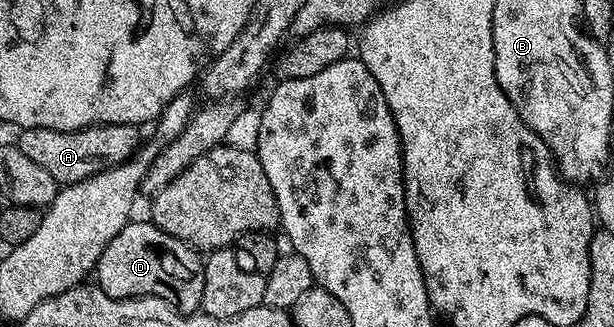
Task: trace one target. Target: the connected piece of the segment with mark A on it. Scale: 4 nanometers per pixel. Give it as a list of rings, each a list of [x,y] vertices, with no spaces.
[[[96,124],[80,130],[54,130],[53,128],[29,128],[18,131],[17,143],[30,160],[53,176],[63,186],[97,176],[114,166],[120,166],[140,149],[140,127],[129,124]]]

